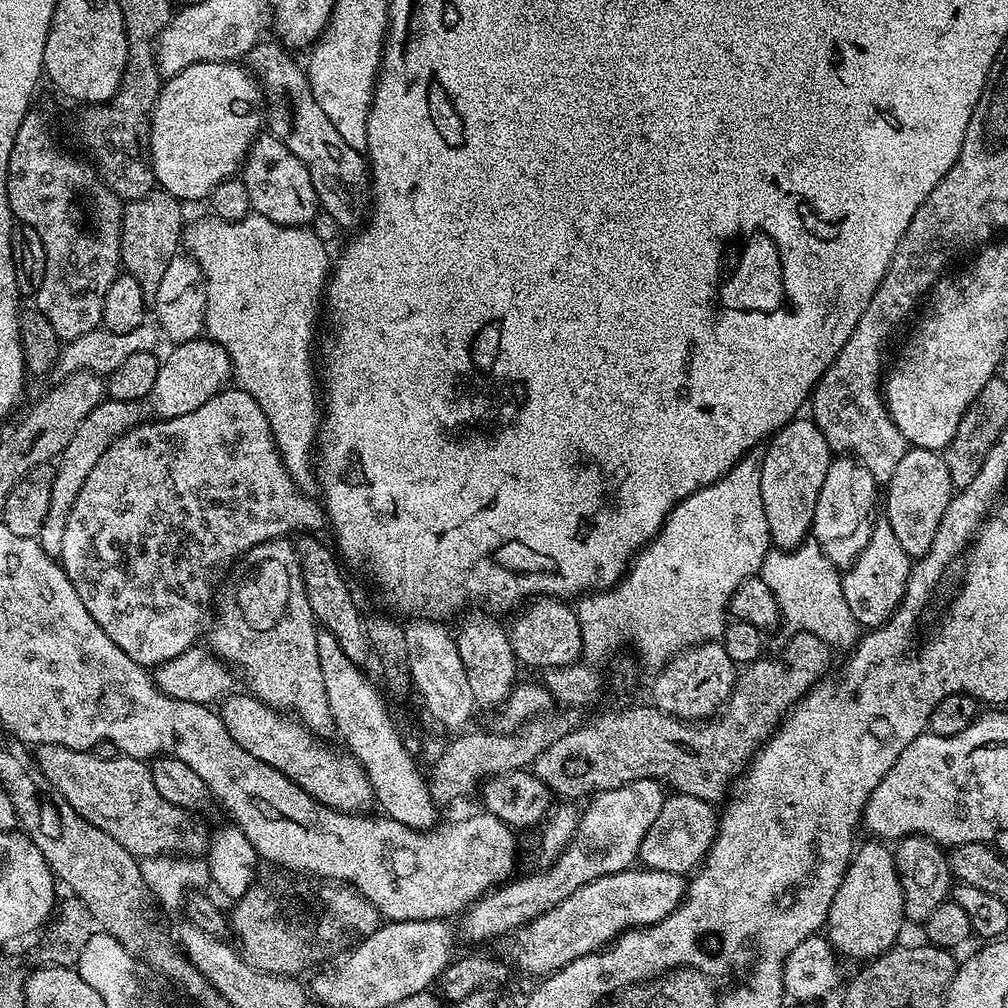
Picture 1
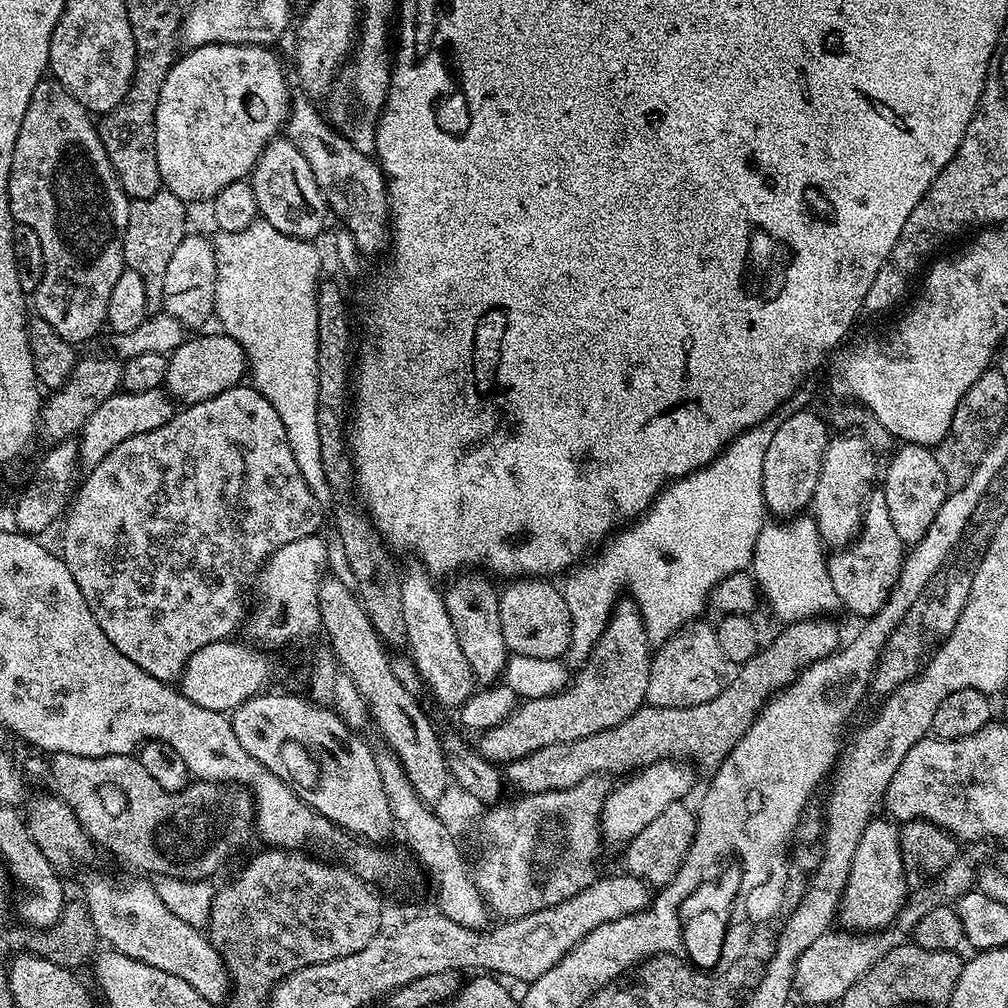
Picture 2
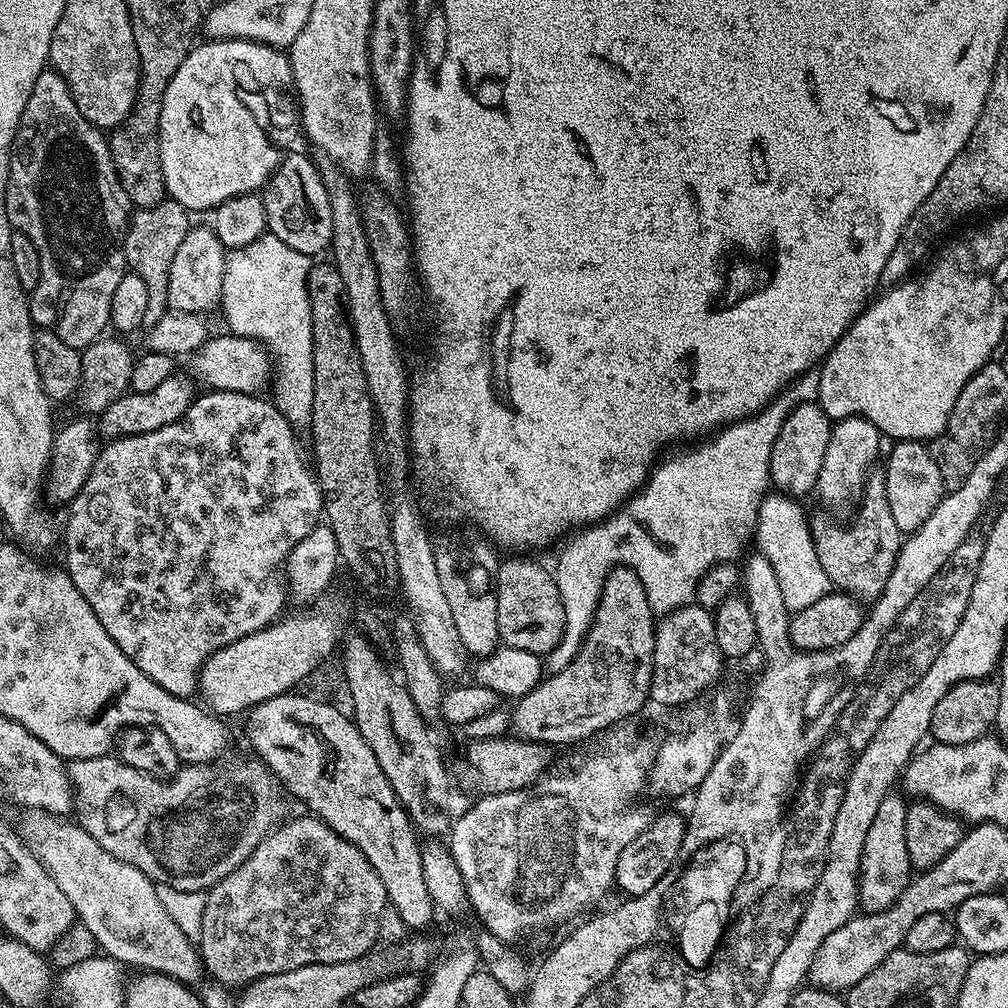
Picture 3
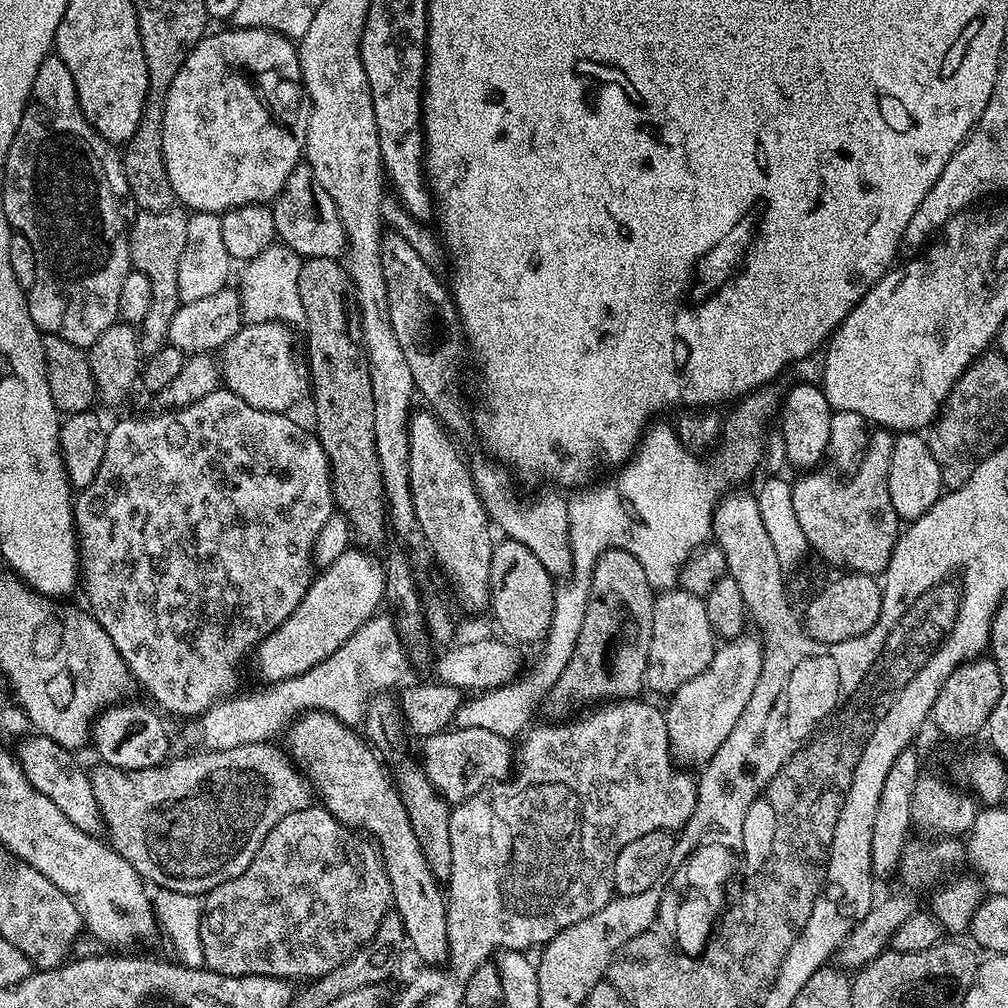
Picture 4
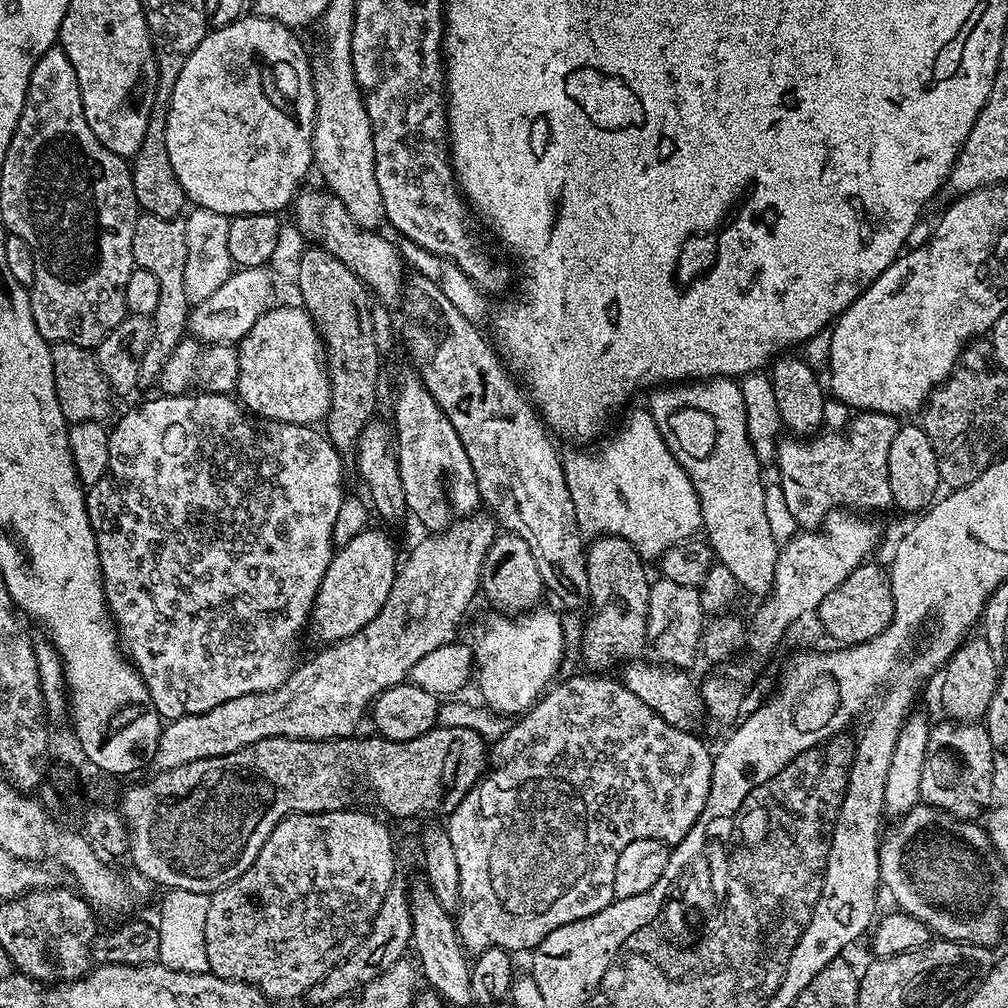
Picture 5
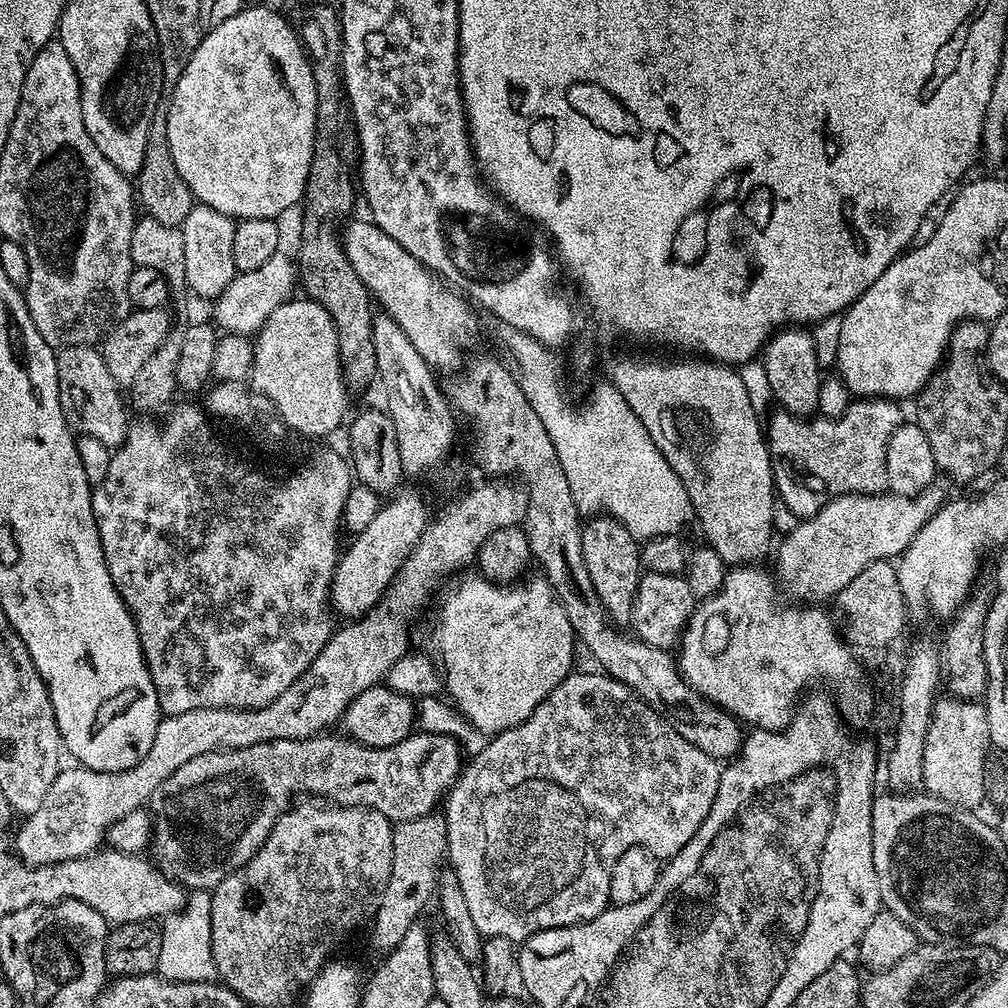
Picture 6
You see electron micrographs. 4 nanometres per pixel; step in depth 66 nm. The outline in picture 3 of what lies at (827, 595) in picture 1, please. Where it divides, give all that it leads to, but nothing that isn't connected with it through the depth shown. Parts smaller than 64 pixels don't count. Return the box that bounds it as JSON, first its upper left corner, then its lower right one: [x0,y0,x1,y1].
[754,490,832,612]

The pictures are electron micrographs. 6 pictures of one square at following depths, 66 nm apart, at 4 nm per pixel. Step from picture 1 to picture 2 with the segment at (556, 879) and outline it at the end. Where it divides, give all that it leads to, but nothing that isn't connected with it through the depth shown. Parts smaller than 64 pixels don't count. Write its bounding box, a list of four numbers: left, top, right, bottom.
[600,760,697,850]

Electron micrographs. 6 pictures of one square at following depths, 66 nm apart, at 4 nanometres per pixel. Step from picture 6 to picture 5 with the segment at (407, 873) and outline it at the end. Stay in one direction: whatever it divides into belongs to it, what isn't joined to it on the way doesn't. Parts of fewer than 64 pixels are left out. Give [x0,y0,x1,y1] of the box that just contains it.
[306,882,412,1006]

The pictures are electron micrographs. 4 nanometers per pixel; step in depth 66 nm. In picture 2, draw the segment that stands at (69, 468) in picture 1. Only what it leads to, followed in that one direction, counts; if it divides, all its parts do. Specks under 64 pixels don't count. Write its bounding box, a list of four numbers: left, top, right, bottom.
[79,387,177,470]

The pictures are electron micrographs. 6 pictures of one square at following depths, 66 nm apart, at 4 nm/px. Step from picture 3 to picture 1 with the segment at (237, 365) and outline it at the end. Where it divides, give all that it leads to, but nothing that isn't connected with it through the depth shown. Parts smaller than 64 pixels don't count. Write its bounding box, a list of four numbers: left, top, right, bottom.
[146,338,232,420]

